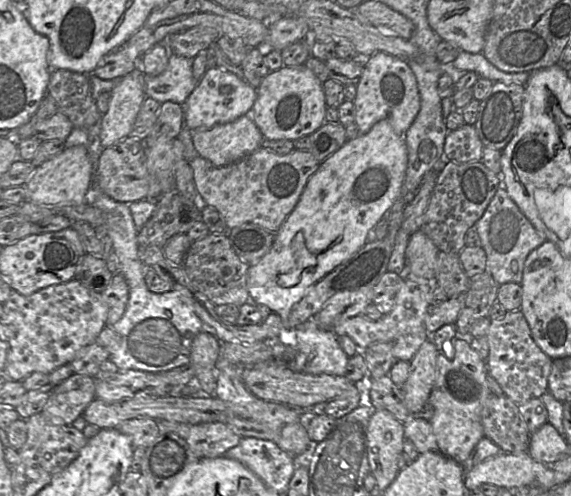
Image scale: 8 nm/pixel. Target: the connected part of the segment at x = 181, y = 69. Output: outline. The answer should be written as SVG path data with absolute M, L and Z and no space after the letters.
M170 53L168 65L165 71L158 76L149 76L144 74L146 97L152 98L160 104L166 101L172 101L183 105L199 82L193 76L193 60L194 59L192 58L180 57Z

